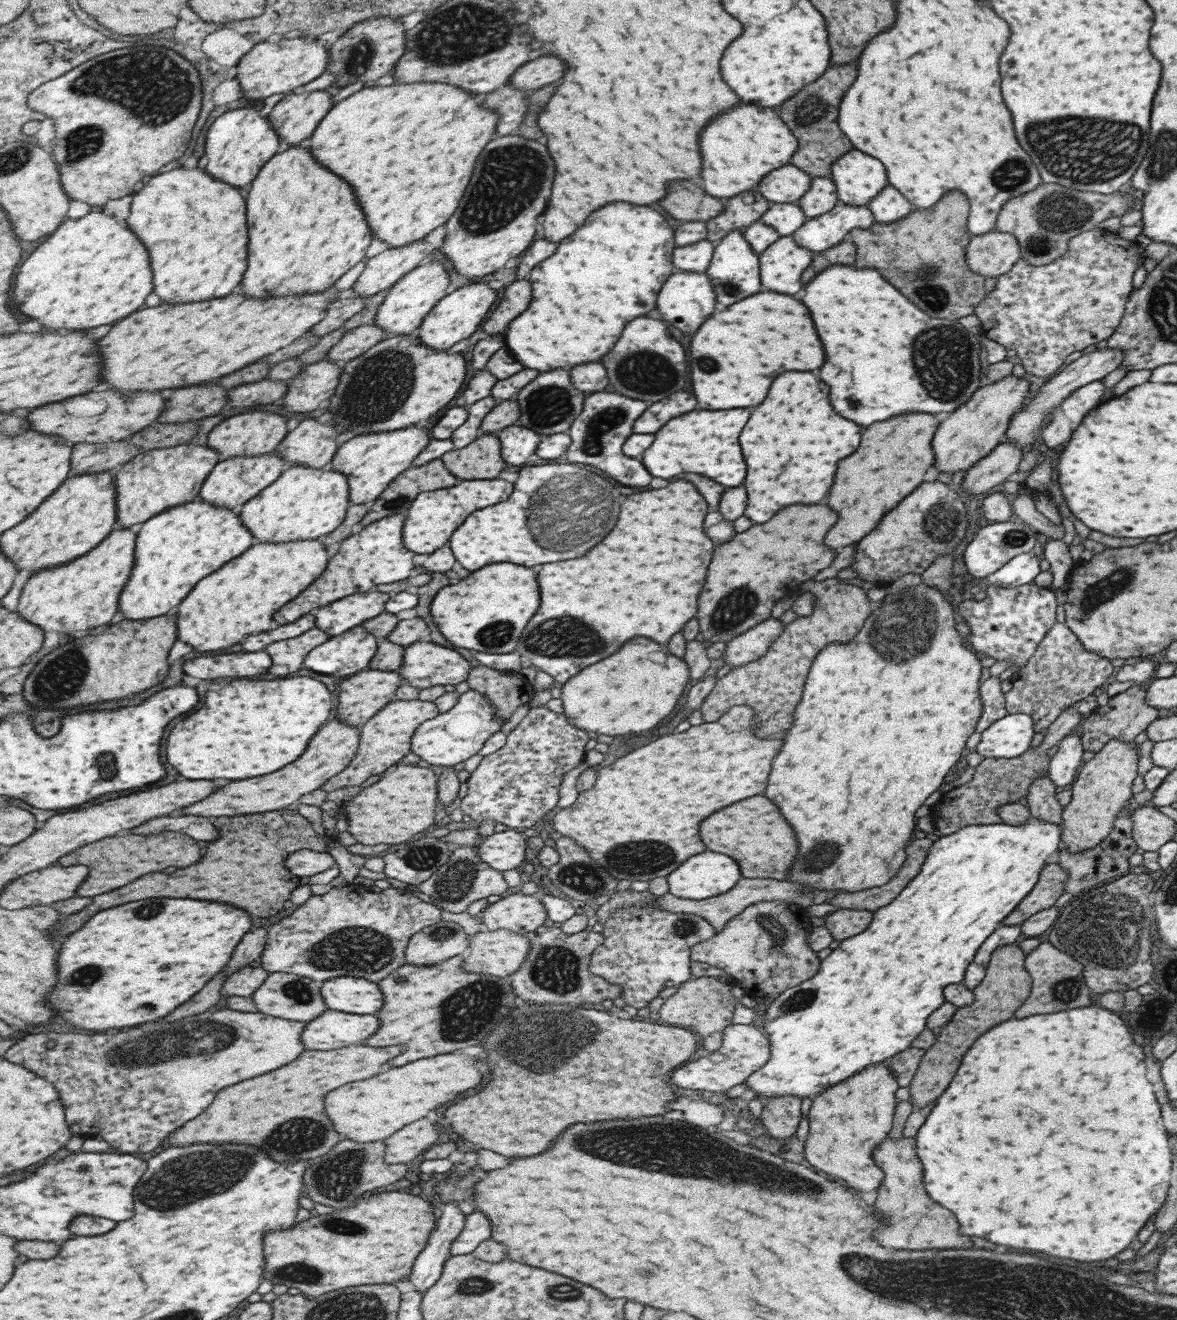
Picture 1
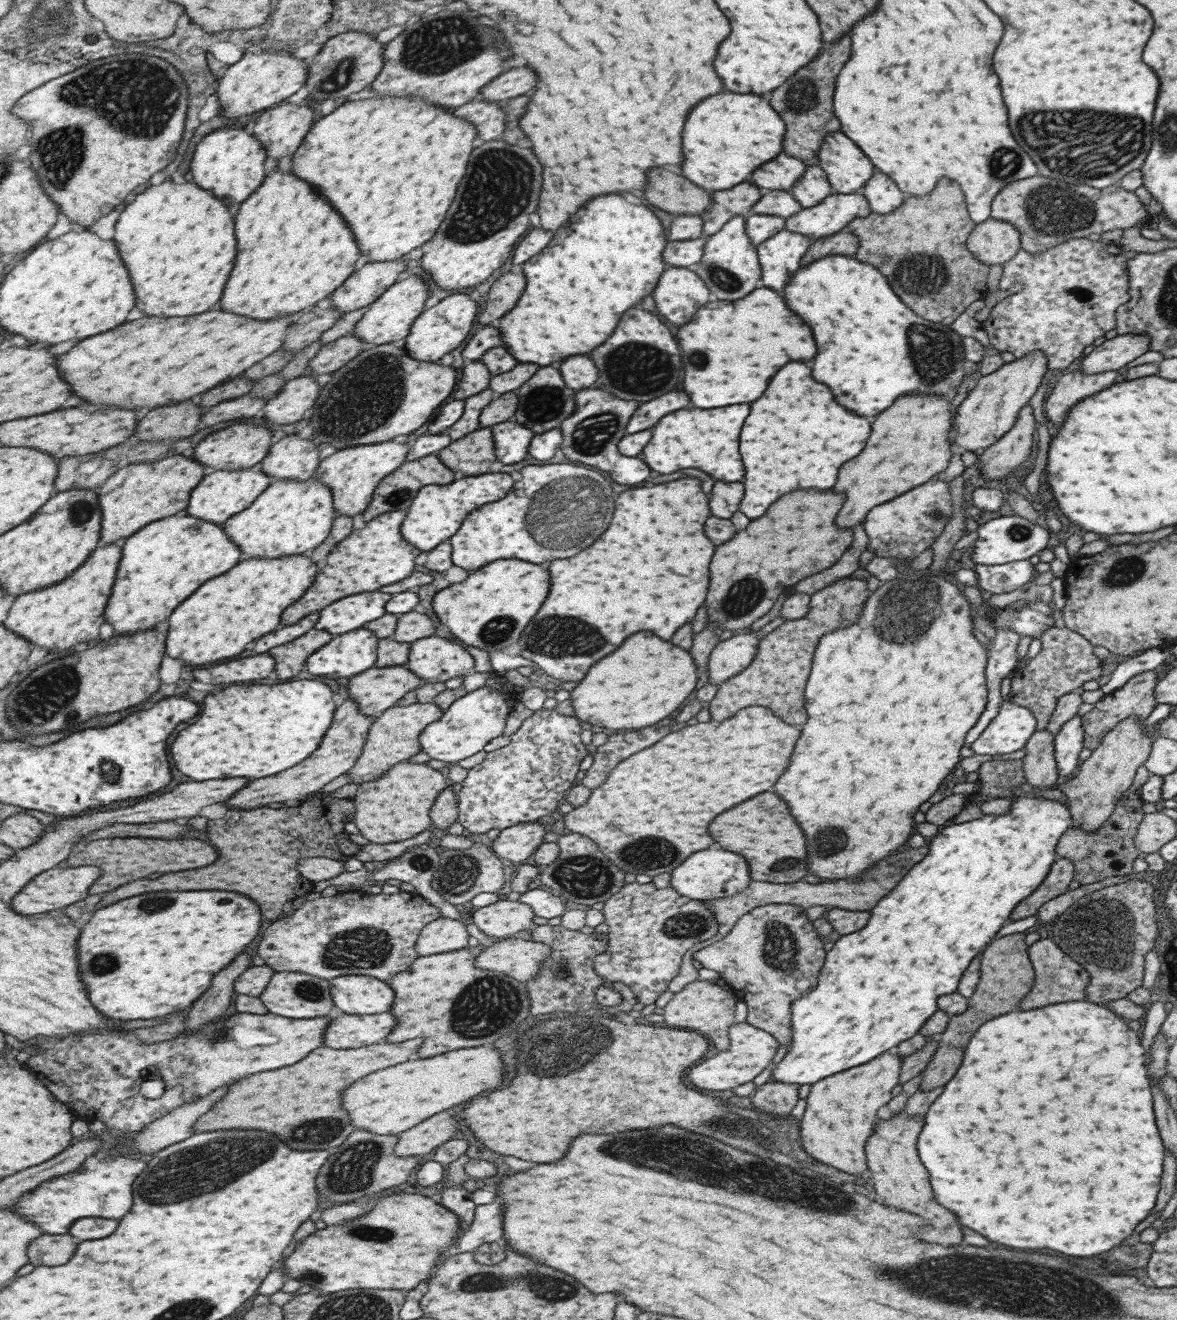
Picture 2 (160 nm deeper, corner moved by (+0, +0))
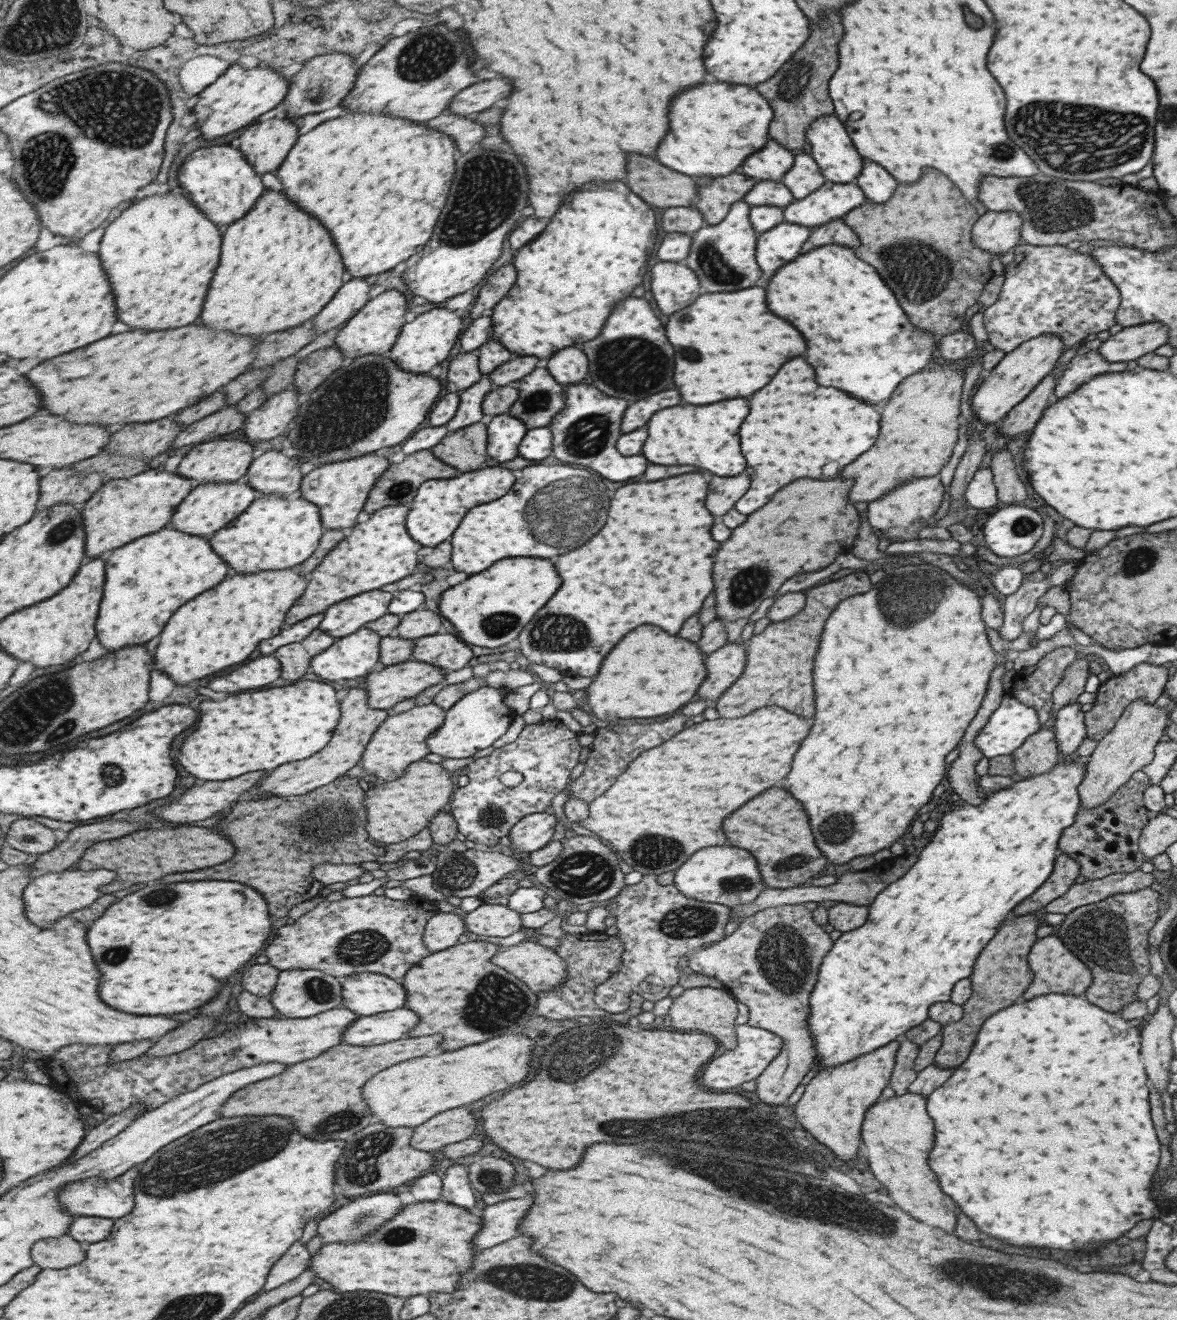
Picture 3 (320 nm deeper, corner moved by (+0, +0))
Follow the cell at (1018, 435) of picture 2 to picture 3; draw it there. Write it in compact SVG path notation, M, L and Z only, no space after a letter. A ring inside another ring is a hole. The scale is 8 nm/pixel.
M1046 374L1038 385L1018 405L1013 406L1002 418L997 433L1010 439L1029 432L1035 426L1043 410L1047 407L1049 396L1054 393L1057 379L1053 374Z

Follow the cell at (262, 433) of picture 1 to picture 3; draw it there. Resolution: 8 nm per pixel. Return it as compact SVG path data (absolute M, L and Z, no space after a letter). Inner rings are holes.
M227 439L213 440L195 444L192 449L183 457L176 472L186 475L193 482L193 488L201 484L211 484L212 482L235 482L245 478L250 472L253 460L253 446L249 444L249 439Z

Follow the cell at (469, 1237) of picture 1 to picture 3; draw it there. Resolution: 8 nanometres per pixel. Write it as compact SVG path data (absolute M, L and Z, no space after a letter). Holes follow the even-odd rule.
M531 1196L511 1198L511 1200L501 1200L501 1202L486 1205L481 1218L483 1226L473 1238L475 1248L483 1250L517 1236L519 1234L517 1226L527 1214L529 1206L531 1206Z

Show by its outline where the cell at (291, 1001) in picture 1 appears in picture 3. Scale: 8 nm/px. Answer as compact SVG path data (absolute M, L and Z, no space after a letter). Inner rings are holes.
M322 970L280 971L278 986L270 995L280 1014L289 1018L311 1018L323 1011L343 1006L342 979Z

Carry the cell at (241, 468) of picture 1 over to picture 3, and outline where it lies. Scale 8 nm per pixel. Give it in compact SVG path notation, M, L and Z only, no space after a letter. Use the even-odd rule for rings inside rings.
M243 480L201 484L194 488L187 496L186 501L177 508L172 519L172 526L185 534L198 534L199 536L210 538L218 530L225 528L230 522L243 515L247 509L263 496L265 495L256 490L254 485Z

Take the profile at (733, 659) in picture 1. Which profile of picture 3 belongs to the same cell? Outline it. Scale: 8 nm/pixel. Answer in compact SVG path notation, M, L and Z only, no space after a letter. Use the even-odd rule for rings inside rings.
M740 640L726 643L715 652L705 656L706 677L697 690L701 700L717 700L723 690L727 690L742 673L745 666L745 652L739 645Z

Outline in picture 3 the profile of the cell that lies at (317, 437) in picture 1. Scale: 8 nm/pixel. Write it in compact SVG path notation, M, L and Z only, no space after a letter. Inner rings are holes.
M268 451L255 459L250 472L242 478L244 482L254 485L263 495L281 495L287 497L300 490L303 474L301 474L301 458L285 456Z

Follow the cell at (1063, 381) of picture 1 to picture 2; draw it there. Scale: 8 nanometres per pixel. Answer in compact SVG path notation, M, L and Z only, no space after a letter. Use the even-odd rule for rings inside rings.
M1142 334L1116 335L1111 339L1105 339L1083 357L1078 369L1084 374L1116 371L1147 352L1149 342L1149 338Z

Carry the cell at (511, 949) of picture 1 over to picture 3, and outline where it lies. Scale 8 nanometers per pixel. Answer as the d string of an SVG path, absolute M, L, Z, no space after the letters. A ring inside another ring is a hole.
M524 942L502 948L490 961L521 980L534 993L563 985L566 966L554 950L538 943Z

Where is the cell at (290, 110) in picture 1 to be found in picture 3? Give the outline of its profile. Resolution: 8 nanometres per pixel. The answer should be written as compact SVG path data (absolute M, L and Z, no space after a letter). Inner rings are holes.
M288 117L255 122L239 136L239 147L259 174L275 172L301 136L298 128L298 120Z

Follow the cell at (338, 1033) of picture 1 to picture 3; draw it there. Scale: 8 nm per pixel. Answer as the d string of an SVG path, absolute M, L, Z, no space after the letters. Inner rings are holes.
M407 1008L359 1018L355 1026L351 1026L351 1030L347 1029L345 1044L355 1044L355 1046L385 1044L403 1038L417 1024L417 1020L419 1020L417 1014Z

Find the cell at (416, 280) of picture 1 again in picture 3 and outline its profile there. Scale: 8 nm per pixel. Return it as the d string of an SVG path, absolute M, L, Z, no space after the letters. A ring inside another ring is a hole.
M395 289L383 290L373 294L373 298L337 333L334 345L341 349L345 360L367 356L368 354L385 354L393 348L394 342L402 328L403 314L407 300L395 292Z

